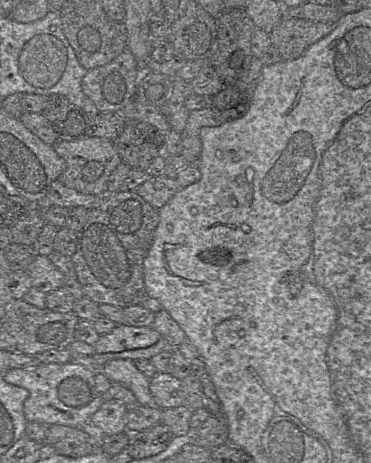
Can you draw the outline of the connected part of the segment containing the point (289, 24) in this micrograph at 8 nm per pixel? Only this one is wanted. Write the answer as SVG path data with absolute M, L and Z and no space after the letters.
M285 17L271 32L271 44L283 60L295 60L327 36L335 24Z

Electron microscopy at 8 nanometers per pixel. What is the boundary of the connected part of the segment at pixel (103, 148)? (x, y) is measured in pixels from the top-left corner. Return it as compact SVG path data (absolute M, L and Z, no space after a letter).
M89 137L78 141L57 141L55 151L66 161L66 169L57 179L64 186L83 194L104 196L107 194L107 181L122 162L114 141L106 138Z

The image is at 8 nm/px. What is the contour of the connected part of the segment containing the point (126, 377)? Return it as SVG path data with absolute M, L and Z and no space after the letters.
M109 360L102 373L112 382L132 391L138 405L152 405L150 380L139 371L132 360Z

